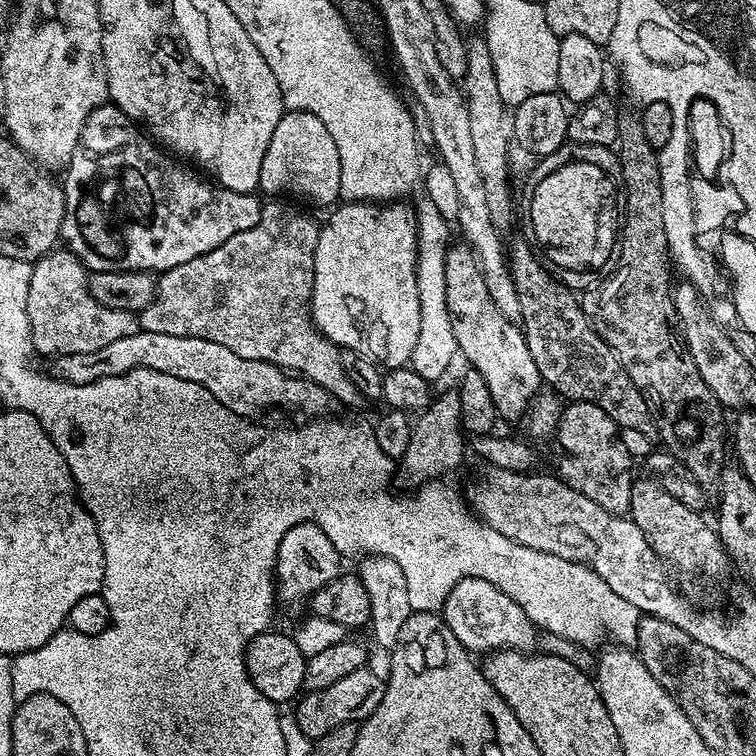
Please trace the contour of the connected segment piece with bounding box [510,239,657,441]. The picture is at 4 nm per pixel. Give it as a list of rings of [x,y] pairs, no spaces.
[[[525,240],[518,241],[510,248],[510,271],[518,290],[519,323],[526,346],[530,346],[530,355],[534,357],[534,366],[538,366],[541,381],[565,401],[590,402],[606,410],[617,428],[638,430],[638,434],[647,440],[655,441],[656,423],[652,421],[646,398],[642,398],[638,386],[630,382],[630,374],[626,374],[614,350],[606,346],[606,342],[588,322],[577,293],[572,293],[566,285],[559,284],[551,276],[553,273],[542,263],[533,245]]]

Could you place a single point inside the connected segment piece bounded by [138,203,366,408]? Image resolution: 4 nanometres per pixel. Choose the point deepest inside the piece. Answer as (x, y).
(253, 294)

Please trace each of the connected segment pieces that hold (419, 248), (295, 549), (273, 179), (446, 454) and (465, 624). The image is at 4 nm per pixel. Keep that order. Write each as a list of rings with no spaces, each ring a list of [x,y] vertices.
[[[421,199],[420,205],[415,205],[416,213],[416,277],[418,278],[418,302],[422,306],[424,317],[424,336],[418,334],[418,346],[414,346],[411,368],[421,378],[429,382],[435,382],[444,371],[452,364],[452,359],[457,359],[456,343],[454,342],[454,326],[450,326],[450,310],[446,310],[446,254],[450,247],[448,240],[449,221],[444,220],[442,214],[427,199]]]
[[[299,524],[286,534],[282,534],[282,542],[278,546],[278,558],[276,559],[276,570],[274,583],[276,594],[281,605],[300,604],[311,601],[319,588],[331,584],[337,576],[341,575],[340,560],[342,553],[326,538],[322,528],[316,524]]]
[[[285,111],[262,158],[259,189],[268,194],[292,194],[318,206],[329,207],[341,197],[341,158],[338,146],[317,115]]]
[[[459,391],[444,392],[433,399],[429,407],[415,417],[410,446],[406,446],[406,454],[402,458],[404,464],[404,480],[408,486],[419,486],[425,482],[444,478],[447,472],[452,472],[464,460],[466,452],[466,436],[460,422]]]
[[[466,578],[462,582],[458,582],[454,586],[454,590],[450,590],[450,594],[444,599],[442,615],[446,626],[450,626],[450,630],[454,630],[454,638],[458,638],[458,642],[462,642],[462,646],[473,654],[491,654],[500,651],[501,648],[512,648],[516,652],[532,652],[535,644],[536,647],[538,644],[538,636],[536,640],[538,629],[530,622],[530,618],[526,618],[522,606],[518,606],[518,602],[514,602],[514,598],[510,598],[510,594],[502,594],[502,590],[498,590],[498,586],[494,586],[482,578]]]

